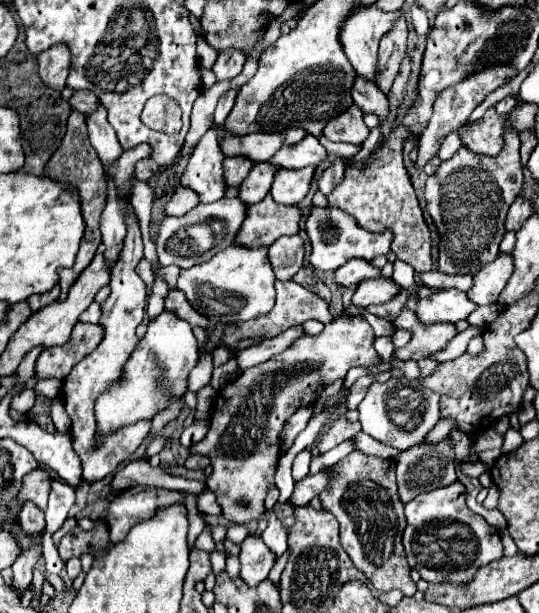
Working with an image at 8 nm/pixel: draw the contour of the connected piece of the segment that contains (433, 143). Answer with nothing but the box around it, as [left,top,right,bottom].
[416,67,516,171]

